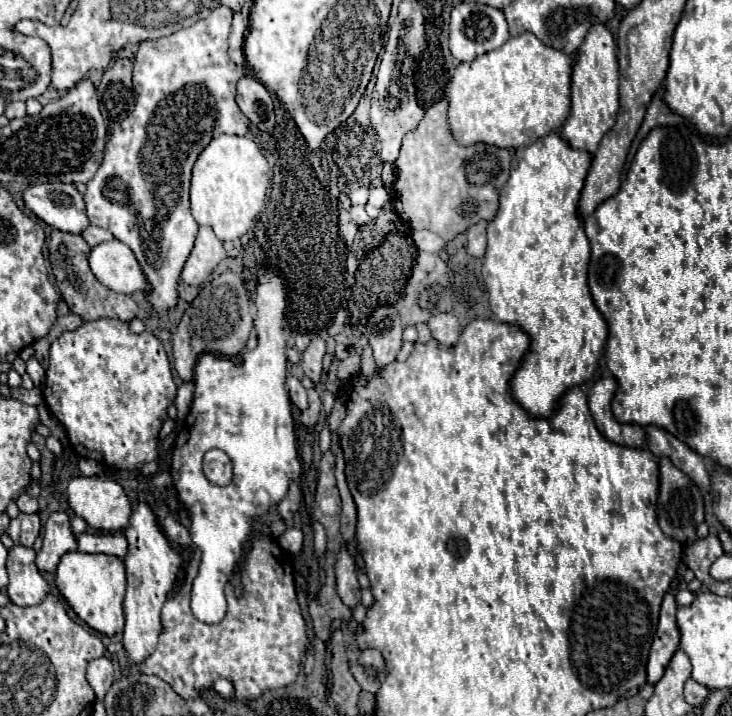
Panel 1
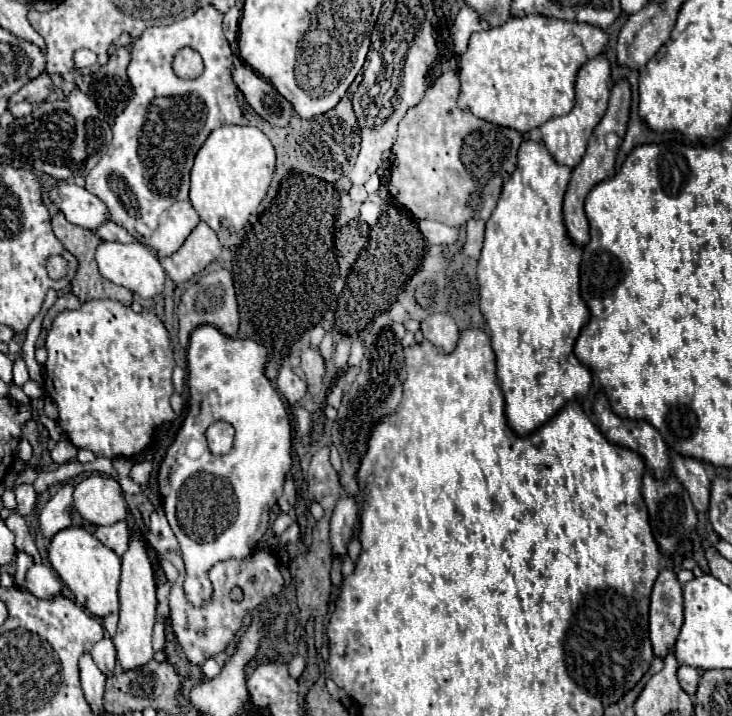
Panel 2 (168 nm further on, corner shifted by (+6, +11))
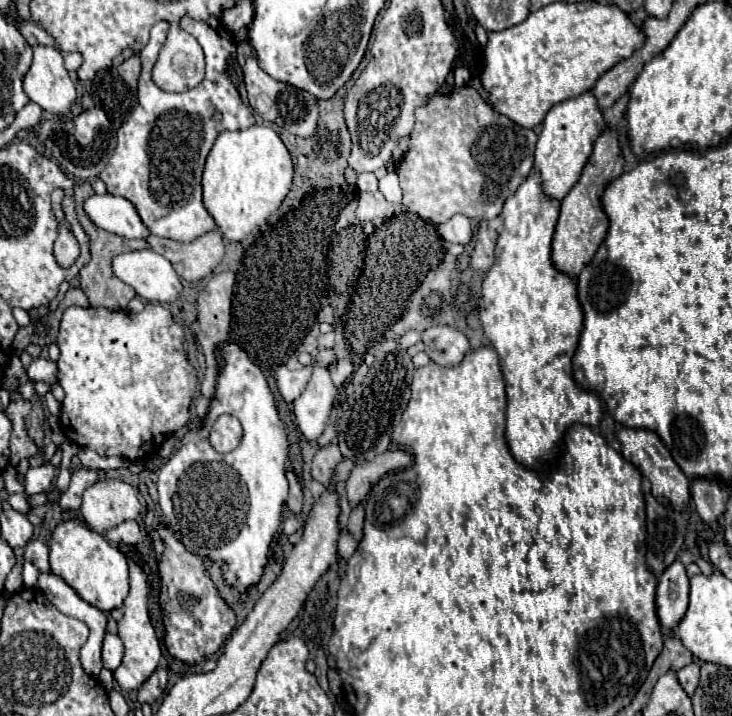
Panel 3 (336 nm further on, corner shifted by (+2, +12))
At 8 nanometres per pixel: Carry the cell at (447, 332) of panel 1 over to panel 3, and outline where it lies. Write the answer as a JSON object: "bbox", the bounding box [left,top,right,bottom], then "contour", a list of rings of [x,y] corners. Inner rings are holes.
{"bbox":[423,324,471,366],"contour":[[[437,324],[431,326],[423,332],[423,342],[425,342],[425,352],[429,358],[441,366],[453,366],[463,360],[463,356],[471,350],[467,336],[455,328],[455,326],[445,326]]]}

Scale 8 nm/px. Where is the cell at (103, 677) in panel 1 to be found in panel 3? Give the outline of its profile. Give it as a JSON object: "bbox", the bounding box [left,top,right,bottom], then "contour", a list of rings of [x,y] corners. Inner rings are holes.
{"bbox":[103,634,123,672],"contour":[[[105,634],[103,638],[103,668],[115,672],[123,658],[123,642],[115,634]]]}

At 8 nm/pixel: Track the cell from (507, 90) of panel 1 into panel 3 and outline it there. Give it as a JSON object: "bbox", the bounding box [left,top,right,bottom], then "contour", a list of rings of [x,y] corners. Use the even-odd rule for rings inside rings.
{"bbox":[481,2,643,128],"contour":[[[553,2],[537,12],[531,12],[523,22],[507,30],[489,32],[489,40],[483,50],[485,66],[481,72],[481,84],[489,94],[491,108],[497,114],[511,118],[523,128],[535,128],[555,104],[577,98],[579,94],[591,90],[601,74],[605,74],[617,62],[629,58],[643,44],[643,40],[643,32],[617,6],[597,2]]]}

